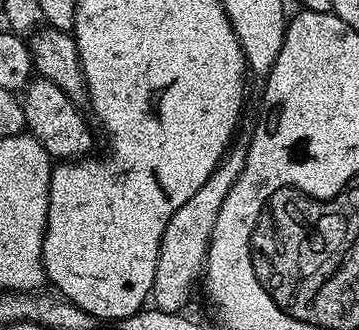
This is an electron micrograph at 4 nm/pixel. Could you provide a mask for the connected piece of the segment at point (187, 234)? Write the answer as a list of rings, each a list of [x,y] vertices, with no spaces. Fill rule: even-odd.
[[[239,129],[230,143],[226,155],[222,157],[218,167],[196,188],[189,200],[172,212],[172,220],[166,222],[164,236],[160,244],[160,256],[156,260],[156,280],[152,291],[152,302],[155,307],[164,312],[179,313],[182,305],[190,298],[190,289],[194,281],[201,279],[206,265],[206,253],[212,240],[212,228],[216,228],[216,216],[220,216],[220,204],[224,204],[224,196],[236,184],[240,172],[244,172],[244,160],[248,156],[251,131]]]

